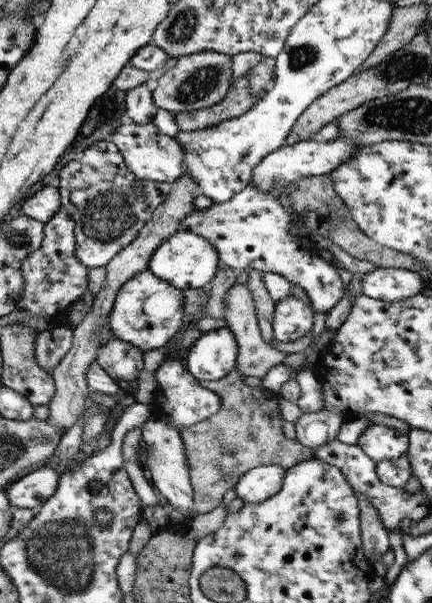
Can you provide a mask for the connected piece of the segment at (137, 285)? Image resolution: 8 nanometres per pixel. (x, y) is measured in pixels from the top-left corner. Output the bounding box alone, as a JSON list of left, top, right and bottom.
[111,269,183,354]

